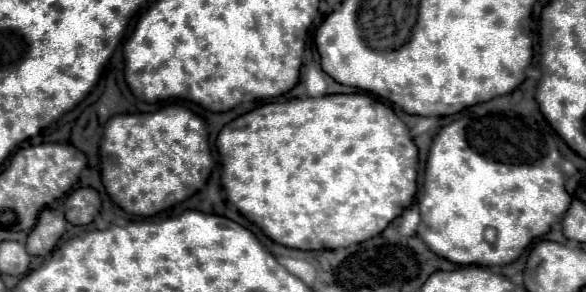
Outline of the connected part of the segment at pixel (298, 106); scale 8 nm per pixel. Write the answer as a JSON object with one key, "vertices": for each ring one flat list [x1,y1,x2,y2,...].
{"vertices":[[364,91,353,94,331,94,318,98,293,98,284,102,268,102,263,106,235,118,229,122,217,136,217,150,221,156,222,170,221,184,225,188,227,200,237,206,237,210,257,224,265,236,269,236,273,242,287,246,287,248,299,248,299,250,333,250,343,248,351,244,365,242,367,238,373,238,375,234,381,234,391,220,395,220,407,206,411,206,417,191,417,146,411,140,409,128,395,116,395,112,385,106,383,102,369,96]]}

